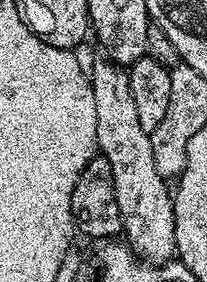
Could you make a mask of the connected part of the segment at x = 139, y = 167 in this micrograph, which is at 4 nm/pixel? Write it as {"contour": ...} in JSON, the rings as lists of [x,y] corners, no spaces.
{"contour":[[[107,57],[99,58],[92,67],[90,63],[94,113],[98,117],[96,146],[99,154],[110,161],[110,173],[114,173],[114,197],[124,222],[123,238],[143,262],[153,265],[173,262],[177,258],[173,192],[154,163],[150,132],[138,122],[127,70]]]}

